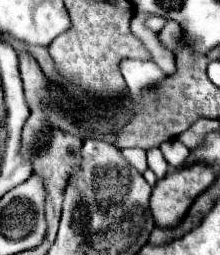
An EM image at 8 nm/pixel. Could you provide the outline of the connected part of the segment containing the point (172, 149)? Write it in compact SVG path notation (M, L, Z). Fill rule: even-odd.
M168 140L166 144L164 144L164 158L166 158L166 162L172 166L172 168L178 168L178 166L182 166L184 164L184 160L188 158L188 148L182 144L182 142L178 142L178 140Z

